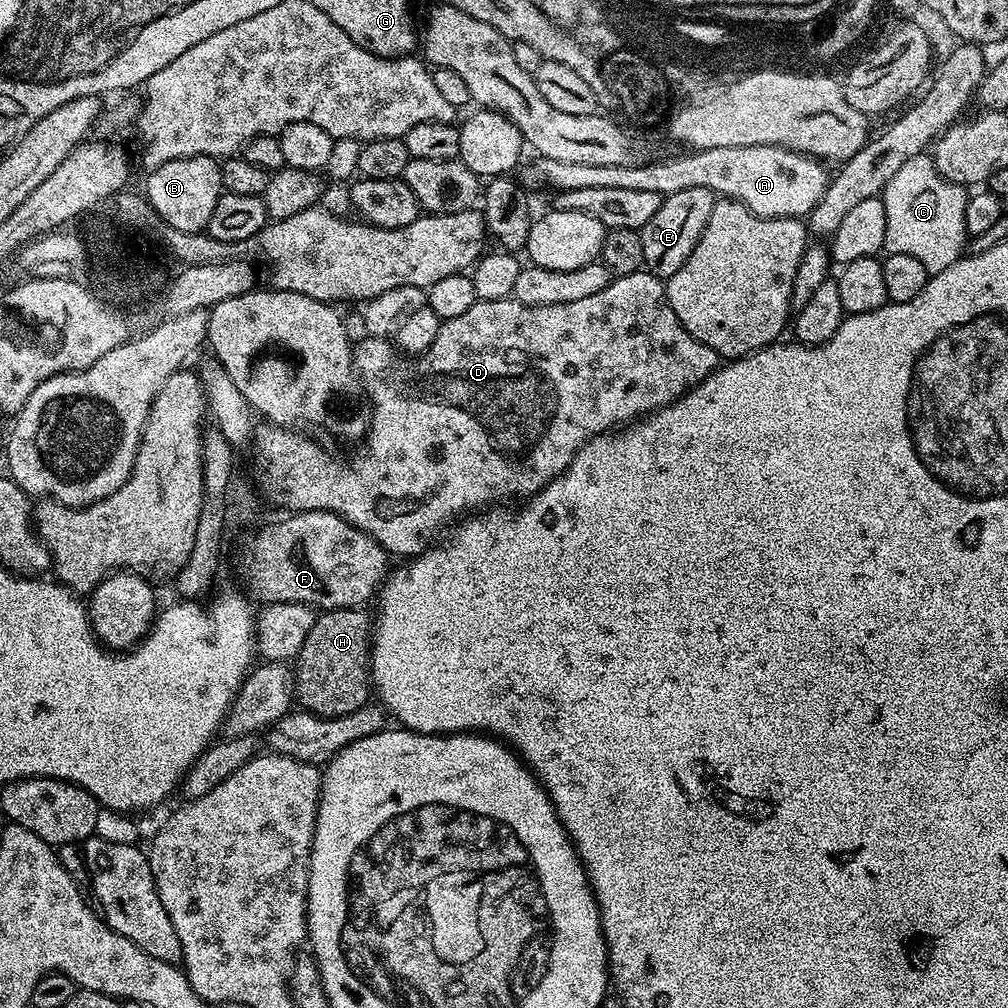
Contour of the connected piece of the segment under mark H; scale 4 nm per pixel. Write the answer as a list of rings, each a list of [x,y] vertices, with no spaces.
[[[333,608],[321,611],[315,617],[313,628],[302,642],[301,650],[294,659],[295,667],[298,669],[294,676],[294,692],[303,711],[328,719],[356,712],[362,705],[369,703],[370,633],[373,628],[374,624],[369,613],[367,616],[360,608]]]

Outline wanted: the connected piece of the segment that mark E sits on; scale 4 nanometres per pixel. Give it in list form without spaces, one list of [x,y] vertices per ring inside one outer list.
[[[708,187],[680,189],[665,195],[658,206],[658,214],[654,214],[654,218],[650,218],[650,222],[646,222],[646,226],[638,232],[638,252],[643,267],[661,278],[675,274],[684,265],[686,258],[690,258],[716,202],[717,197]]]

